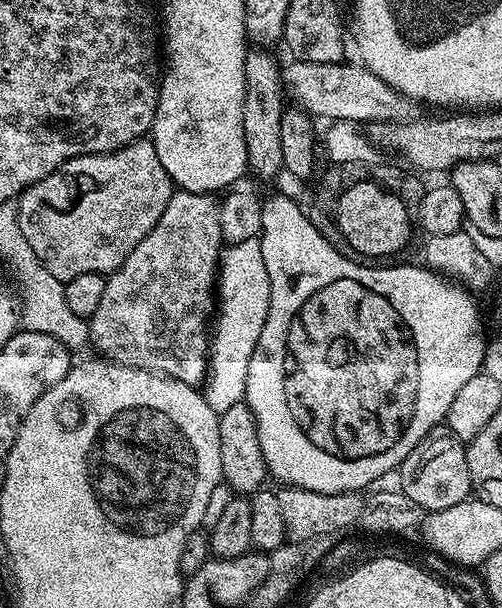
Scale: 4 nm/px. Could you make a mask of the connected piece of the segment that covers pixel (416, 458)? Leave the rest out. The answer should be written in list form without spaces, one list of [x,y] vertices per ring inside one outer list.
[[[441,424],[431,430],[406,460],[398,467],[399,489],[426,511],[441,511],[455,504],[467,501],[471,495],[472,481],[470,468],[466,468],[466,446],[449,432],[447,425]]]

